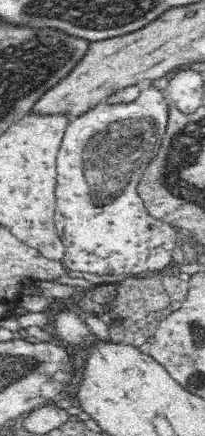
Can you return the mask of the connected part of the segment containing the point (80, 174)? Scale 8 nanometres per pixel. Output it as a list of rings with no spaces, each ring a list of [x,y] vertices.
[[[144,85],[138,98],[132,102],[98,104],[72,118],[68,124],[58,152],[56,233],[65,248],[62,264],[70,272],[138,275],[150,270],[165,269],[173,261],[173,252],[178,246],[176,229],[150,216],[136,190],[143,170],[160,146],[161,136],[167,127],[169,106],[164,91],[153,85]]]

